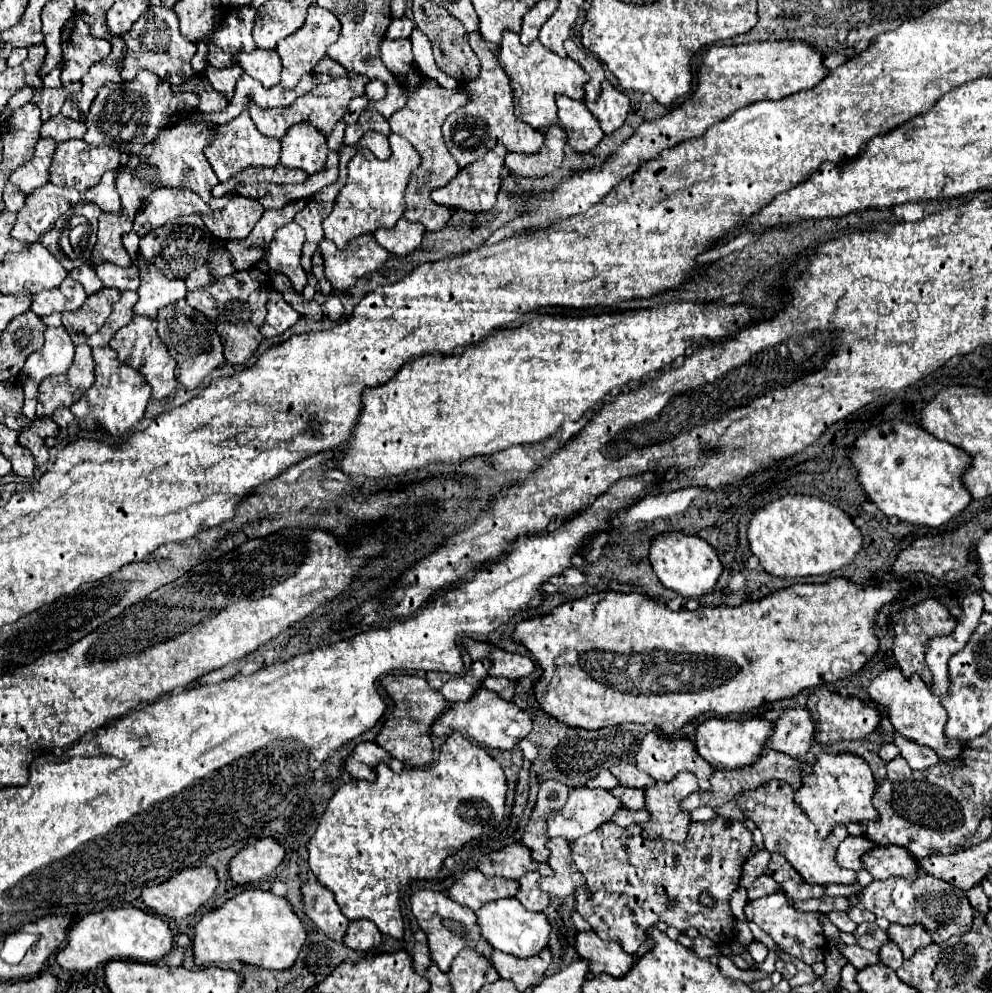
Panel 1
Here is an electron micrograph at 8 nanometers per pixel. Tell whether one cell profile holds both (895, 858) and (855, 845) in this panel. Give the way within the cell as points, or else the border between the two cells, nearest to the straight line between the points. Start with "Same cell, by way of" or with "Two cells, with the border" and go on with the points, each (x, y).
Two cells, with the border (865, 868), (863, 861), (861, 861), (862, 856), (864, 856), (866, 852), (869, 852), (870, 850), (876, 848), (877, 845)

